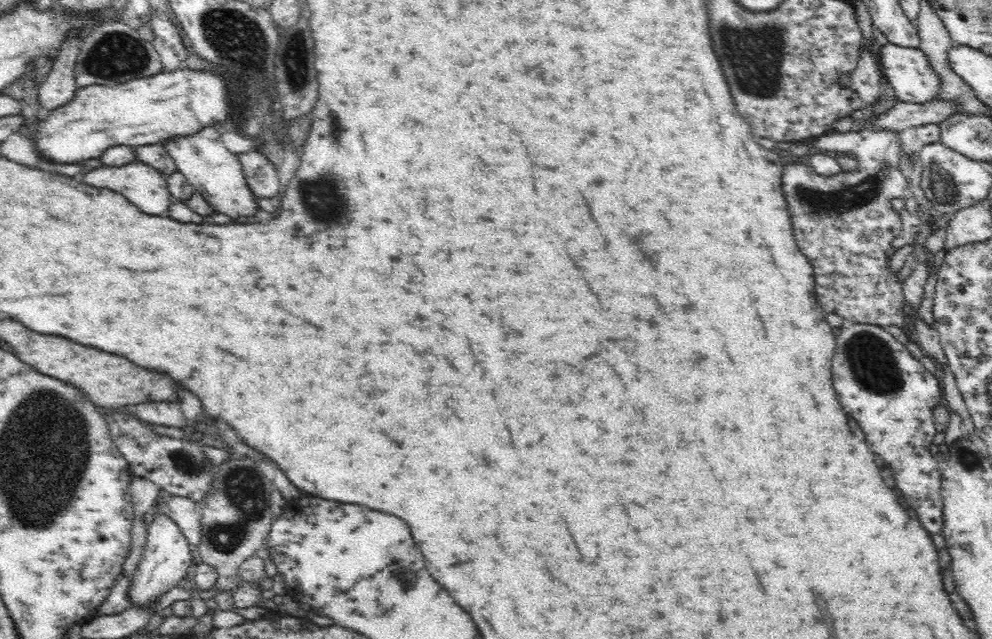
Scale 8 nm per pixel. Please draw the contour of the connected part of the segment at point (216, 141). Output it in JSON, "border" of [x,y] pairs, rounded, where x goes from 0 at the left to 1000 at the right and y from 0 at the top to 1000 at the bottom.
{"border":[[[206,196],[199,205],[186,211],[175,213],[175,222],[163,222],[163,232],[175,249],[178,266],[181,266],[200,302],[213,319],[216,332],[235,344],[258,344],[263,340],[265,335],[258,315],[259,307],[252,299],[239,243],[228,233],[222,207],[218,207],[214,197]]]}

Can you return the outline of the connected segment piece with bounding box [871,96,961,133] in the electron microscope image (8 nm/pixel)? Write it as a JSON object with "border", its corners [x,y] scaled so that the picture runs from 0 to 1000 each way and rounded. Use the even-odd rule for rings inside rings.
{"border":[[[948,150],[932,163],[904,160],[897,172],[884,182],[878,191],[878,197],[881,203],[898,203],[907,208],[913,200],[947,194],[956,182],[966,175],[968,167],[969,163],[964,167],[962,158],[951,156]]]}

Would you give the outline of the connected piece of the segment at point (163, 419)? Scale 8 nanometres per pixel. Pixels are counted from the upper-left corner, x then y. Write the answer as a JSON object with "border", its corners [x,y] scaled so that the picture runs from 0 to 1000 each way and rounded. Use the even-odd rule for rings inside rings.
{"border":[[[143,629],[130,637],[133,648],[144,660],[151,660],[157,667],[172,667],[173,670],[183,670],[189,665],[190,657],[183,646],[179,629]]]}

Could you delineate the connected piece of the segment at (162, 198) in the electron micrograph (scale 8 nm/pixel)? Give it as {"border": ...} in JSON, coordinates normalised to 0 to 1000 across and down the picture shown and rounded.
{"border":[[[139,250],[125,258],[107,258],[107,263],[103,258],[81,275],[85,275],[87,288],[95,288],[95,294],[109,294],[109,297],[121,300],[123,307],[127,307],[135,322],[141,326],[145,333],[168,335],[172,326],[171,319],[175,315],[171,296],[169,296],[169,286],[167,286],[169,275],[163,274],[157,263]]]}

